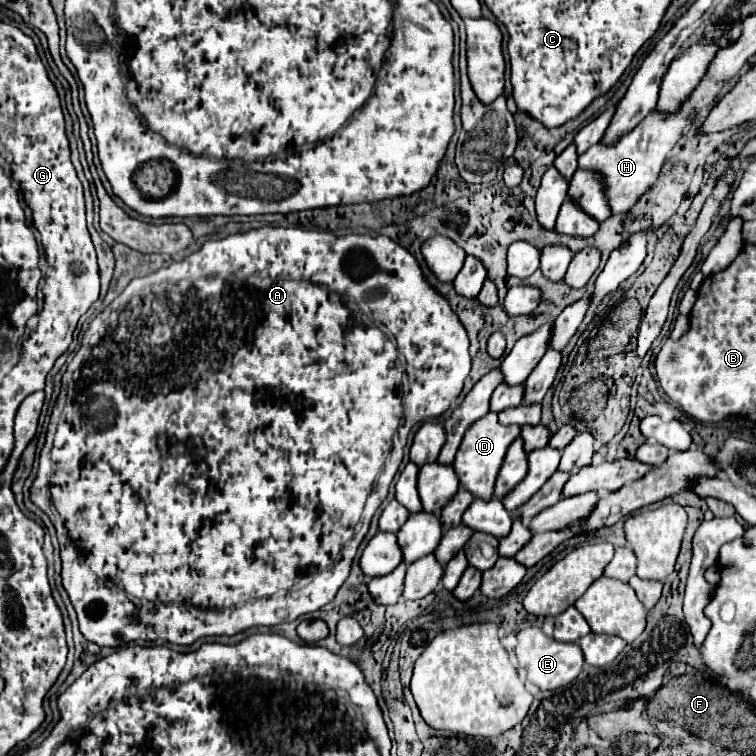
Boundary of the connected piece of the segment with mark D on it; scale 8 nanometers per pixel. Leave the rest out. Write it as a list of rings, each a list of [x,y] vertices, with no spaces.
[[[489,412],[487,416],[483,416],[479,422],[475,422],[475,426],[471,426],[471,430],[467,430],[467,434],[463,436],[463,446],[459,446],[459,454],[453,462],[453,470],[459,478],[459,484],[473,496],[479,500],[491,500],[493,496],[493,484],[497,478],[497,472],[501,468],[501,462],[505,458],[507,446],[519,436],[519,426],[501,426],[497,422],[497,414]]]

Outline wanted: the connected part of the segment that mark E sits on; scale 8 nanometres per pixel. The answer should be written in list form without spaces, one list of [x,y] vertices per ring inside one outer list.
[[[523,628],[517,634],[517,660],[521,668],[527,670],[527,680],[541,690],[555,690],[573,682],[583,668],[583,652],[577,642],[557,642],[555,638],[545,636],[539,628]]]

